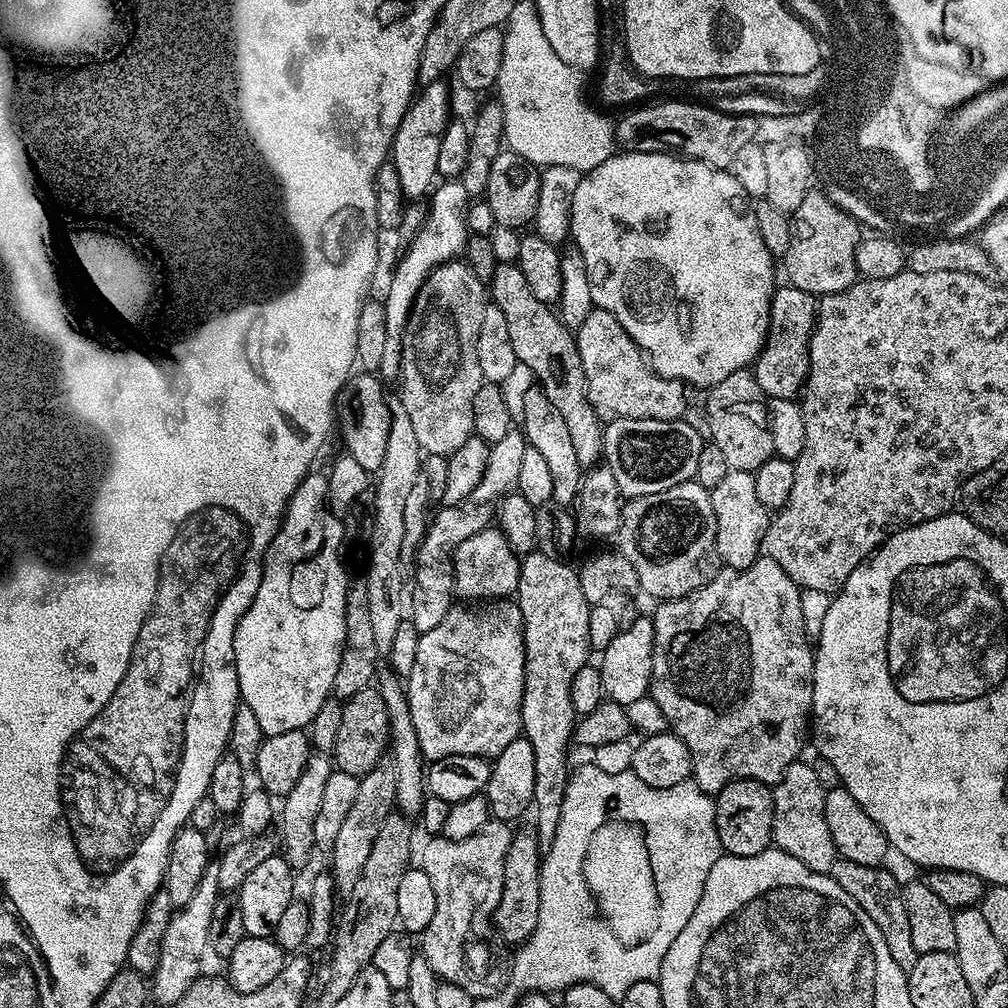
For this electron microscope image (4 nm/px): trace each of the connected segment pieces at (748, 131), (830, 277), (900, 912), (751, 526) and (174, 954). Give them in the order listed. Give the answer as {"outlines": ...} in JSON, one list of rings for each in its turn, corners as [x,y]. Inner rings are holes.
{"outlines":[[[[676,98],[665,99],[668,100],[665,104],[652,102],[647,106],[625,111],[621,115],[625,116],[620,121],[617,119],[614,124],[617,141],[638,152],[671,150],[685,158],[701,160],[715,168],[727,169],[734,162],[734,154],[738,154],[742,146],[756,140],[758,120],[755,116],[735,116],[704,102],[672,99]]],[[[809,190],[802,198],[802,206],[791,213],[790,246],[782,257],[782,272],[788,275],[787,283],[798,290],[806,290],[817,298],[829,296],[835,292],[844,292],[851,284],[856,283],[856,248],[862,239],[862,228],[857,220],[840,209],[834,201],[820,190]]],[[[838,858],[834,862],[830,875],[834,882],[838,882],[838,886],[842,886],[842,890],[846,890],[846,894],[850,894],[850,898],[854,898],[854,902],[858,902],[858,906],[862,906],[862,910],[866,910],[866,914],[870,914],[874,926],[882,930],[882,938],[886,938],[886,950],[890,950],[890,958],[894,958],[894,962],[898,962],[898,966],[907,974],[914,966],[918,953],[914,950],[914,941],[910,934],[910,918],[906,918],[901,881],[896,881],[886,869],[887,867],[884,866],[879,868],[862,866],[862,862],[850,862]]],[[[729,470],[726,478],[718,482],[718,486],[710,489],[712,494],[712,505],[716,515],[716,549],[720,555],[721,565],[729,568],[745,568],[750,566],[755,560],[759,560],[764,546],[764,535],[768,529],[770,513],[762,502],[758,502],[758,494],[754,487],[754,475],[751,472],[742,470]]],[[[210,862],[194,892],[194,897],[190,898],[186,906],[173,913],[170,925],[166,928],[166,933],[162,938],[161,957],[158,969],[155,970],[152,977],[150,990],[153,999],[157,999],[164,1006],[170,1006],[182,998],[182,994],[201,975],[202,960],[204,954],[209,951],[210,919],[219,895],[221,895],[221,891],[218,886],[218,863]]]]}

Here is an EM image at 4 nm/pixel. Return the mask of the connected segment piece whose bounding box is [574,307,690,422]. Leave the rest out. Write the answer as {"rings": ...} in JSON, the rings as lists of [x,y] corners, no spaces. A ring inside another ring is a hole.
{"rings":[[[593,307],[574,335],[586,374],[590,406],[594,406],[601,422],[627,416],[643,420],[679,420],[689,411],[684,381],[659,376],[610,310]]]}

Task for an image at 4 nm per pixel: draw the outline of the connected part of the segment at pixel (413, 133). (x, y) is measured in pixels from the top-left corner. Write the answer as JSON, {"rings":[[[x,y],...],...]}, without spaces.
{"rings":[[[444,80],[423,85],[404,114],[392,139],[390,160],[394,164],[403,195],[408,198],[424,198],[437,183],[438,149],[442,146],[442,134],[446,130],[448,113],[448,88]]]}

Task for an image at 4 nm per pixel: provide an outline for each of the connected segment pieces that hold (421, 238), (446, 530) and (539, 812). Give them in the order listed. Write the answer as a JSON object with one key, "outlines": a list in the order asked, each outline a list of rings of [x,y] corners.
{"outlines":[[[[458,178],[437,183],[427,197],[427,212],[421,228],[418,229],[415,238],[405,250],[404,256],[397,260],[391,269],[392,277],[388,280],[388,293],[383,293],[382,296],[386,310],[386,350],[382,353],[379,375],[385,381],[395,381],[399,377],[404,328],[408,325],[408,315],[412,312],[422,282],[426,282],[426,278],[435,268],[449,264],[465,251],[465,244],[470,235],[468,230],[469,203],[470,197],[466,186],[462,186]]],[[[465,502],[463,504],[455,504],[449,508],[441,507],[439,511],[440,513],[437,516],[435,513],[429,519],[426,534],[414,548],[414,552],[416,552],[416,564],[414,563],[410,619],[419,633],[434,630],[434,626],[438,626],[438,622],[442,622],[442,618],[446,618],[446,614],[454,607],[454,597],[456,596],[454,554],[456,553],[456,548],[462,546],[462,542],[466,542],[466,538],[471,538],[473,534],[478,534],[483,528],[489,527],[494,520],[494,508],[491,503],[474,504]]],[[[539,551],[531,552],[520,562],[520,581],[514,599],[522,610],[524,623],[524,649],[526,650],[526,682],[522,694],[522,734],[534,746],[534,798],[532,808],[536,812],[534,831],[540,843],[541,853],[550,850],[554,834],[558,830],[558,818],[562,818],[562,802],[566,798],[566,786],[570,775],[568,747],[574,744],[574,729],[578,719],[574,702],[570,702],[570,682],[574,674],[589,663],[588,635],[592,632],[590,605],[582,594],[580,574],[575,567],[563,564],[560,558],[547,557]]]]}

